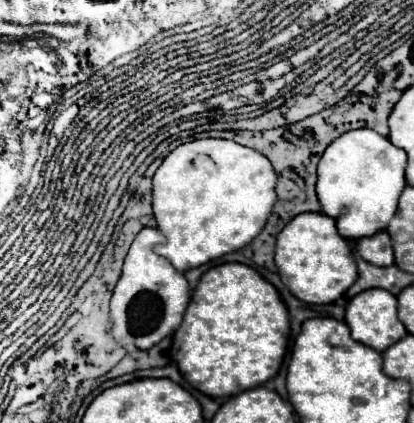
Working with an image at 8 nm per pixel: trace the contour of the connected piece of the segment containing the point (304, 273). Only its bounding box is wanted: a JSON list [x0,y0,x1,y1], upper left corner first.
[275,214,357,304]

